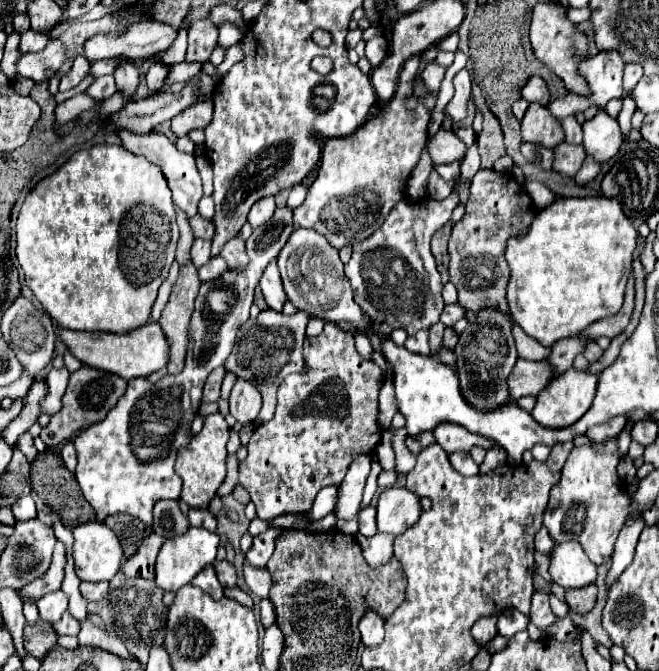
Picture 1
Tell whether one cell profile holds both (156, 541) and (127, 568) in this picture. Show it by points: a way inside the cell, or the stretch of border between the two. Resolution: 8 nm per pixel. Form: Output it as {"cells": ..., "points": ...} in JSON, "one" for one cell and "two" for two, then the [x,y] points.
{"cells":"one","points":[[143,555]]}

